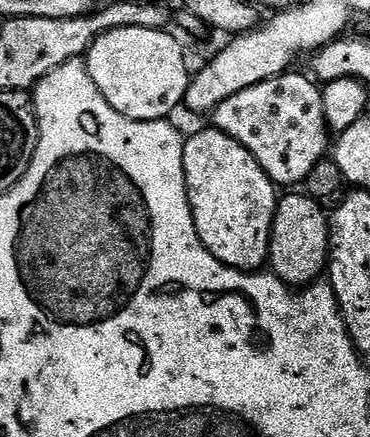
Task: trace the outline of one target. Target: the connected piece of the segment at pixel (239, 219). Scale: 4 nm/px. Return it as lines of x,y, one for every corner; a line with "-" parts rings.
207,126
203,132
185,137
184,178
196,234
200,234
203,246
229,268
239,268
241,272
261,269
270,258
270,231
279,197
274,196
274,181
266,177
256,158
252,158
252,154
248,154
248,150
240,146
240,142
228,138
228,134
213,126

